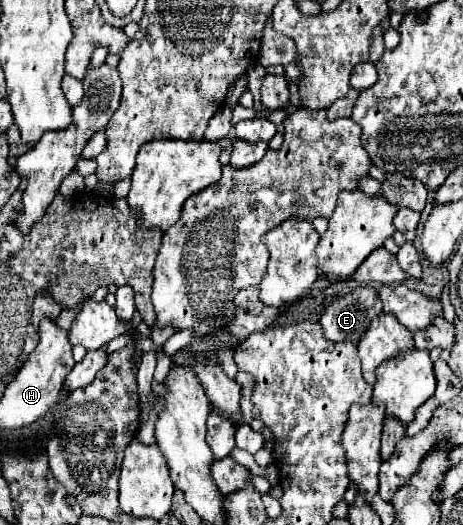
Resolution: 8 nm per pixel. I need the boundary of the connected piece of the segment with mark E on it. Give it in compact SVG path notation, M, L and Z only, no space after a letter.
M355 288L335 300L321 316L319 324L327 340L357 344L369 324L381 314L381 300L375 288Z

